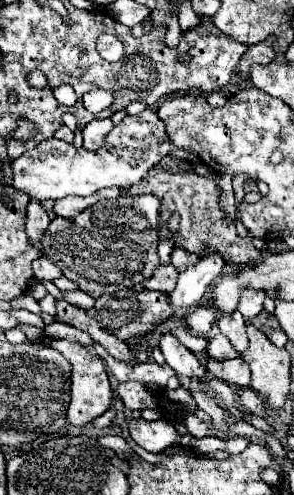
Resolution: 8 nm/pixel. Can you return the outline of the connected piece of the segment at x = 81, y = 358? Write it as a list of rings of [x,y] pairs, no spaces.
[[[41,338],[41,342],[45,342],[51,348],[59,350],[73,364],[73,374],[71,374],[71,404],[69,404],[69,410],[67,410],[67,420],[73,426],[85,426],[85,424],[93,422],[97,416],[101,416],[111,406],[111,400],[113,400],[103,360],[99,356],[91,354],[85,346],[81,346],[77,342],[71,342],[71,340]]]

